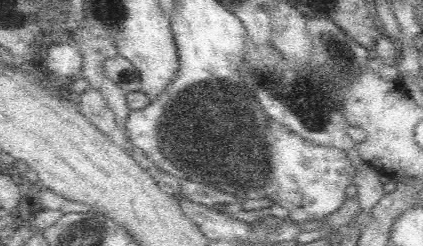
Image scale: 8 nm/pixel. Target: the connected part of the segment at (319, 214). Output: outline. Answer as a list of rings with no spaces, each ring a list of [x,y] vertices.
[[[272,123],[268,131],[268,147],[270,147],[270,177],[266,183],[268,197],[278,205],[290,211],[288,221],[306,223],[306,221],[322,221],[346,203],[348,195],[344,193],[350,183],[354,183],[356,169],[348,159],[348,153],[336,147],[318,147],[298,135],[290,135],[290,131]]]

